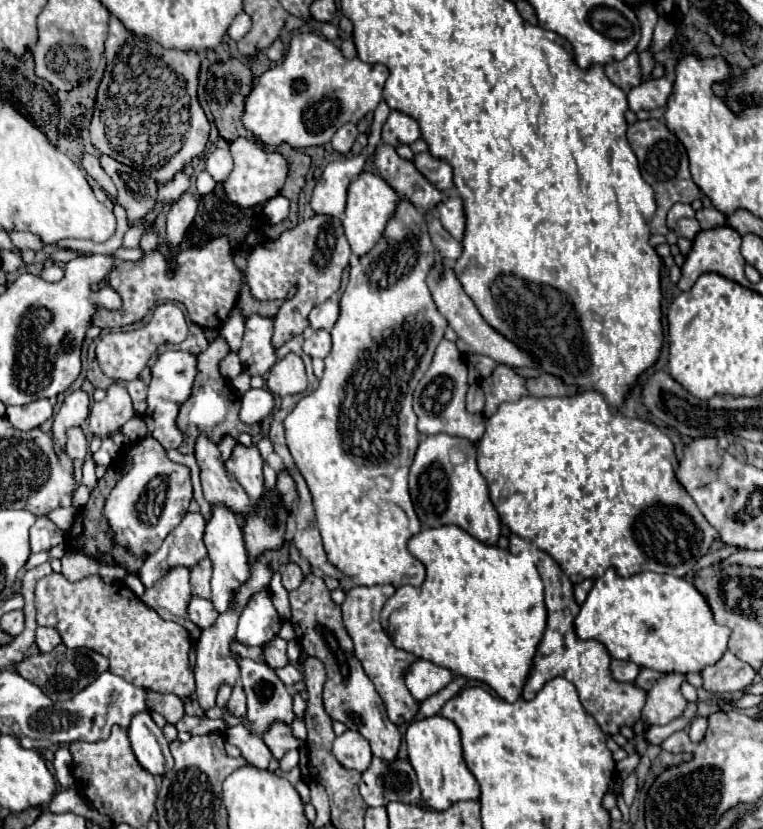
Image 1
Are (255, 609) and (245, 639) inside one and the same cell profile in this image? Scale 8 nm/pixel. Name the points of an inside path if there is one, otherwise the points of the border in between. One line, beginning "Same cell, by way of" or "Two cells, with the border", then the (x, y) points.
Same cell, by way of (258, 627)

